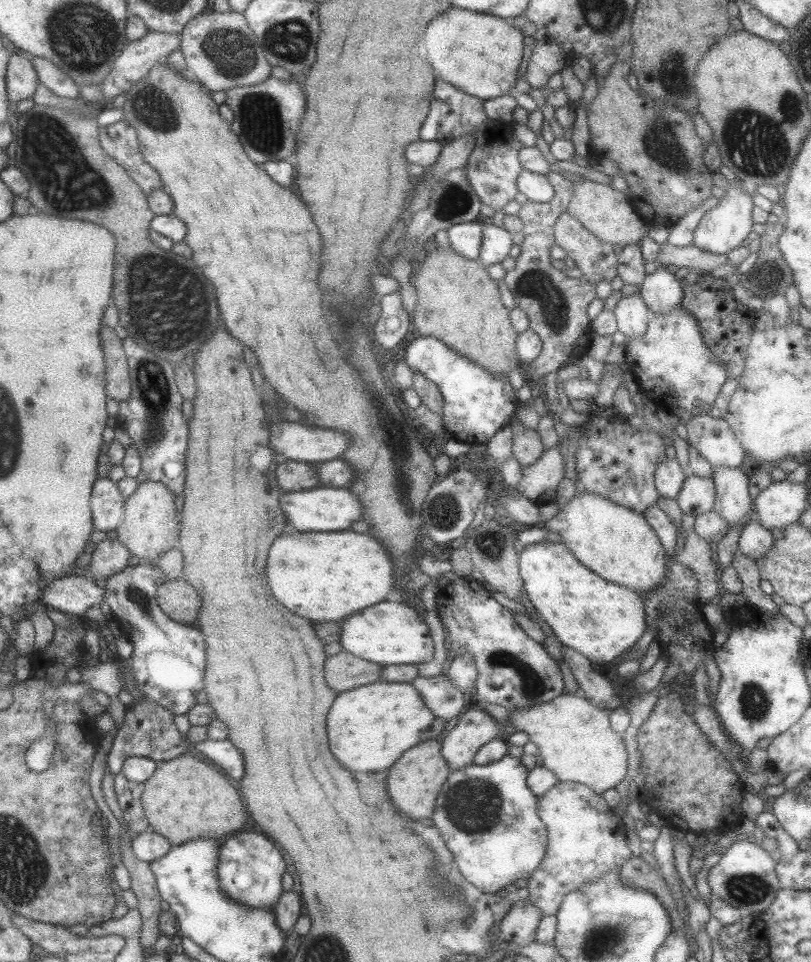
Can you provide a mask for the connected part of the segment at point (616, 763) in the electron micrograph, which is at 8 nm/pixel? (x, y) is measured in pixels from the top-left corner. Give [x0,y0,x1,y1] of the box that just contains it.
[505,691,628,794]

